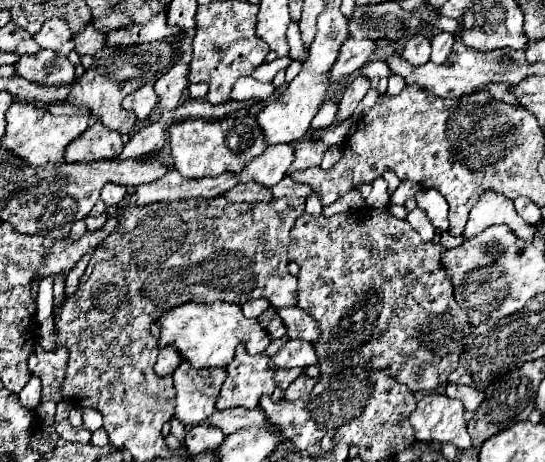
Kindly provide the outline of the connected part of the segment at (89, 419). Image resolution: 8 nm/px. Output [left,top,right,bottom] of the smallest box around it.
[82,408,103,432]

